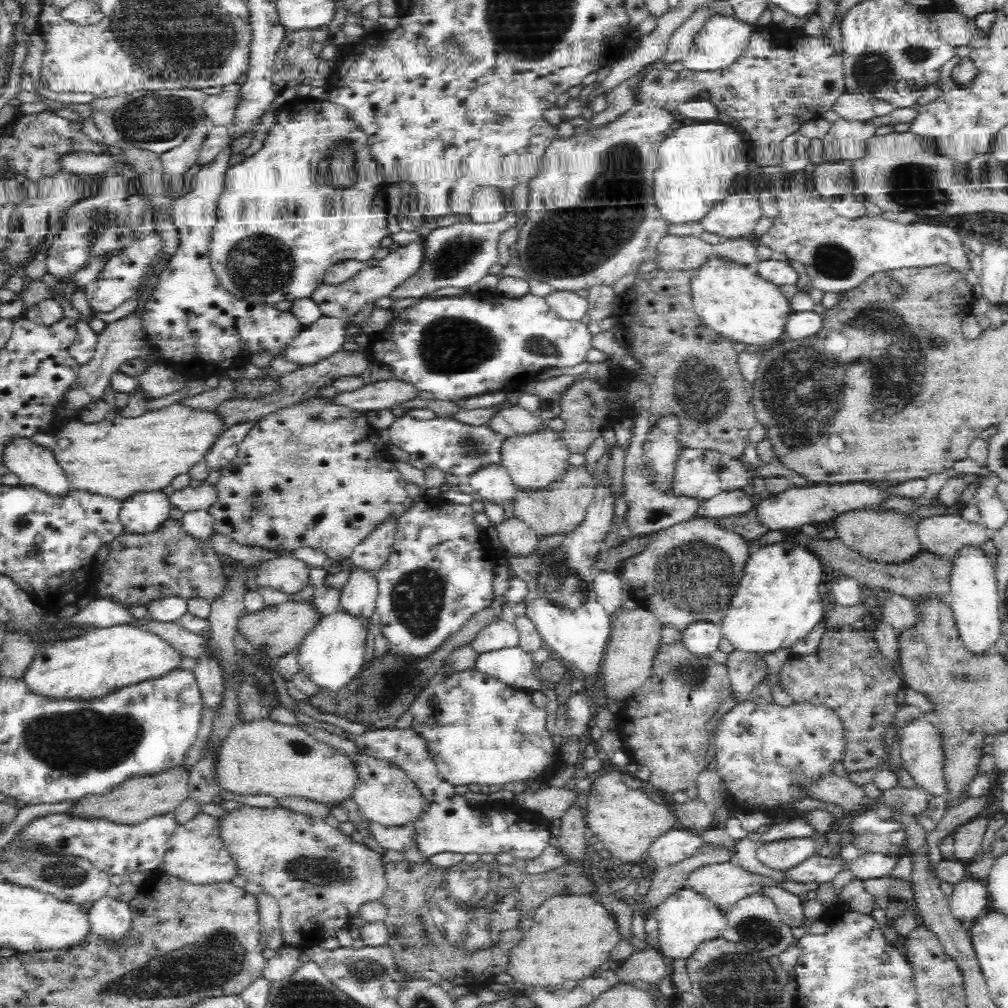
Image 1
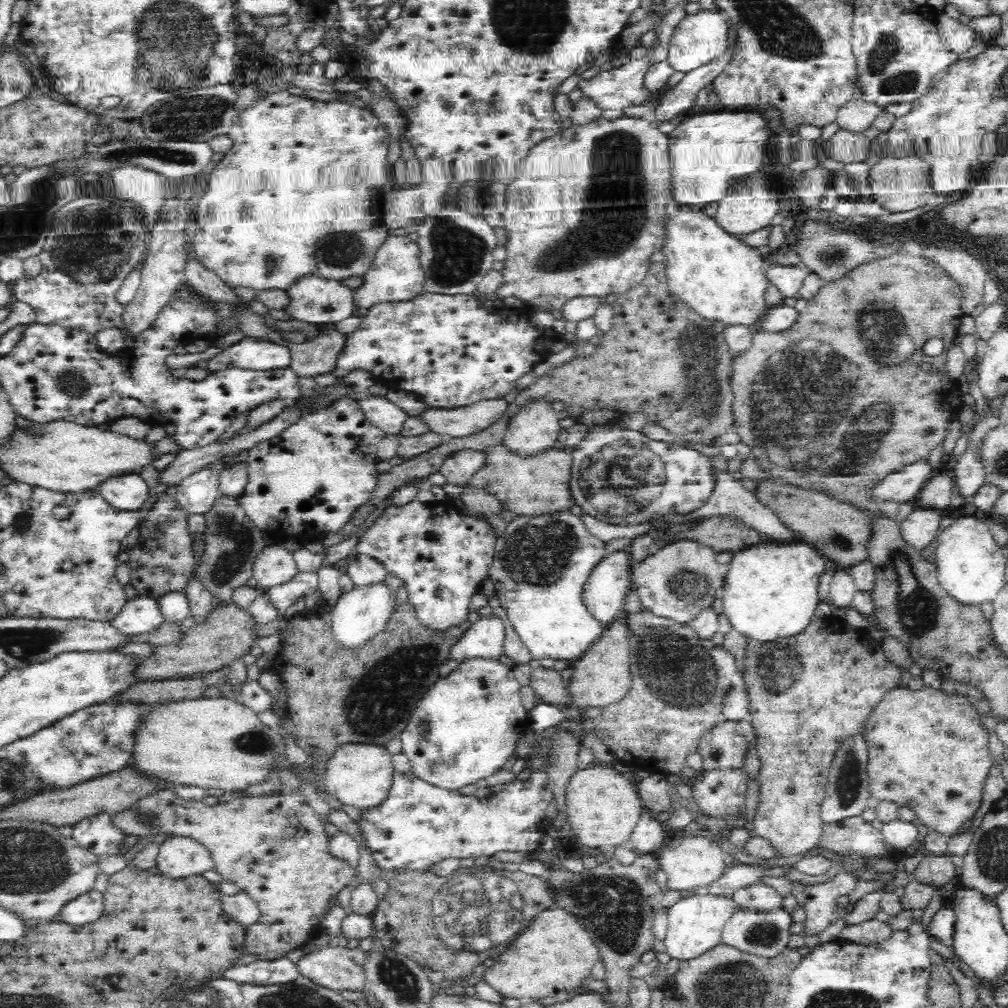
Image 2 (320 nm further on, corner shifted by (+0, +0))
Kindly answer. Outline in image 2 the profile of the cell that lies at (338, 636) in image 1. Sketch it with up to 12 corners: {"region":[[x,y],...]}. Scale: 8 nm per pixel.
{"region":[[382,584],[341,593],[329,610],[342,651],[384,631],[396,591]]}

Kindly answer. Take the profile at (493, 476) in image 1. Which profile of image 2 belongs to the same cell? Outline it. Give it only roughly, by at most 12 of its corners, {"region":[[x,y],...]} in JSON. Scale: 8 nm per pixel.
{"region":[[484,451],[454,452],[440,466],[446,482],[464,487],[486,464]]}

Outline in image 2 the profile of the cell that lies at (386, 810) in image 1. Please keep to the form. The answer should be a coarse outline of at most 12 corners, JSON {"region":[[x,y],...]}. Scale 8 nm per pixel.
{"region":[[348,743],[323,788],[343,805],[377,809],[392,786],[383,745]]}

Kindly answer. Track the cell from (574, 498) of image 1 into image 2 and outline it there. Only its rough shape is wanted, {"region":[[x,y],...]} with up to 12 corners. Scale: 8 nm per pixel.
{"region":[[504,445],[467,486],[516,516],[576,505],[572,455],[518,458]]}

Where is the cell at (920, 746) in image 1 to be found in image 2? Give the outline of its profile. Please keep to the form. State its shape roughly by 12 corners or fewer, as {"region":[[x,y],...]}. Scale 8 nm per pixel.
{"region":[[888,692],[869,798],[964,830],[993,764],[971,699]]}

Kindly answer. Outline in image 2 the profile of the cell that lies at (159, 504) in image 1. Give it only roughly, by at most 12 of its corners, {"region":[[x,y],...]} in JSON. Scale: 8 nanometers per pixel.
{"region":[[138,474],[106,480],[99,493],[122,512],[140,512],[148,486]]}

